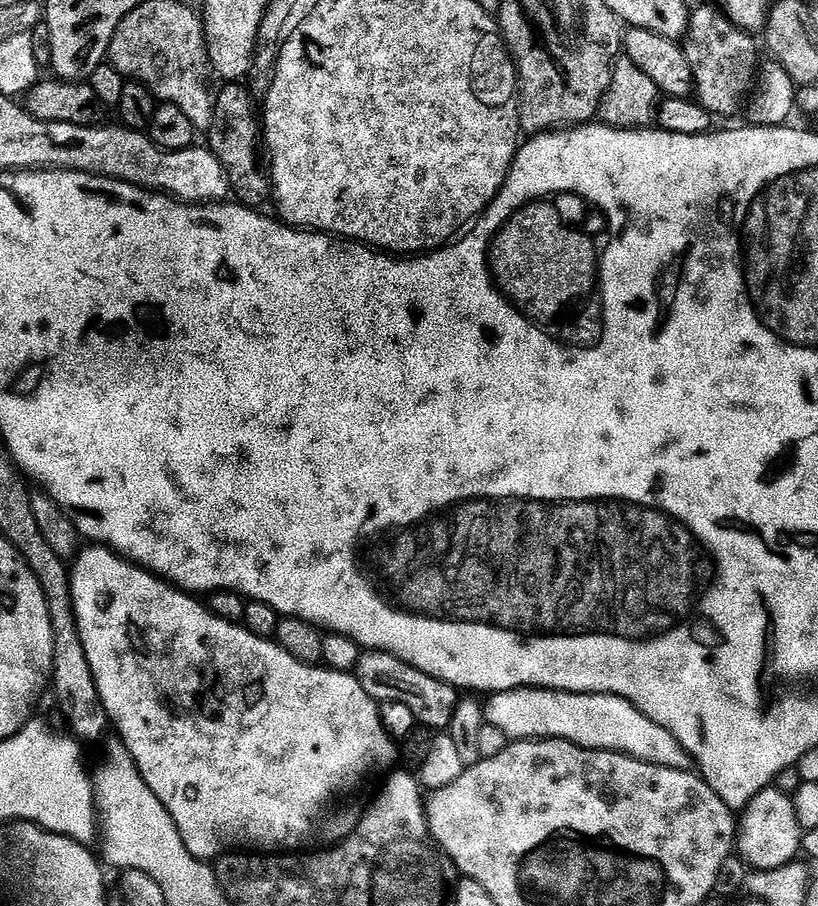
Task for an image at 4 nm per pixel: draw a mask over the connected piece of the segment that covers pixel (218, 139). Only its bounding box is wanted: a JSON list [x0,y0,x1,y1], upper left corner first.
[206,82,273,210]

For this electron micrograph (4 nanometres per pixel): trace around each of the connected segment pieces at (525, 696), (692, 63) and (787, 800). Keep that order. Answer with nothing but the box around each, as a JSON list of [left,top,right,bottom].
[[484,688,690,769],[682,8,758,118],[738,786,802,873]]

